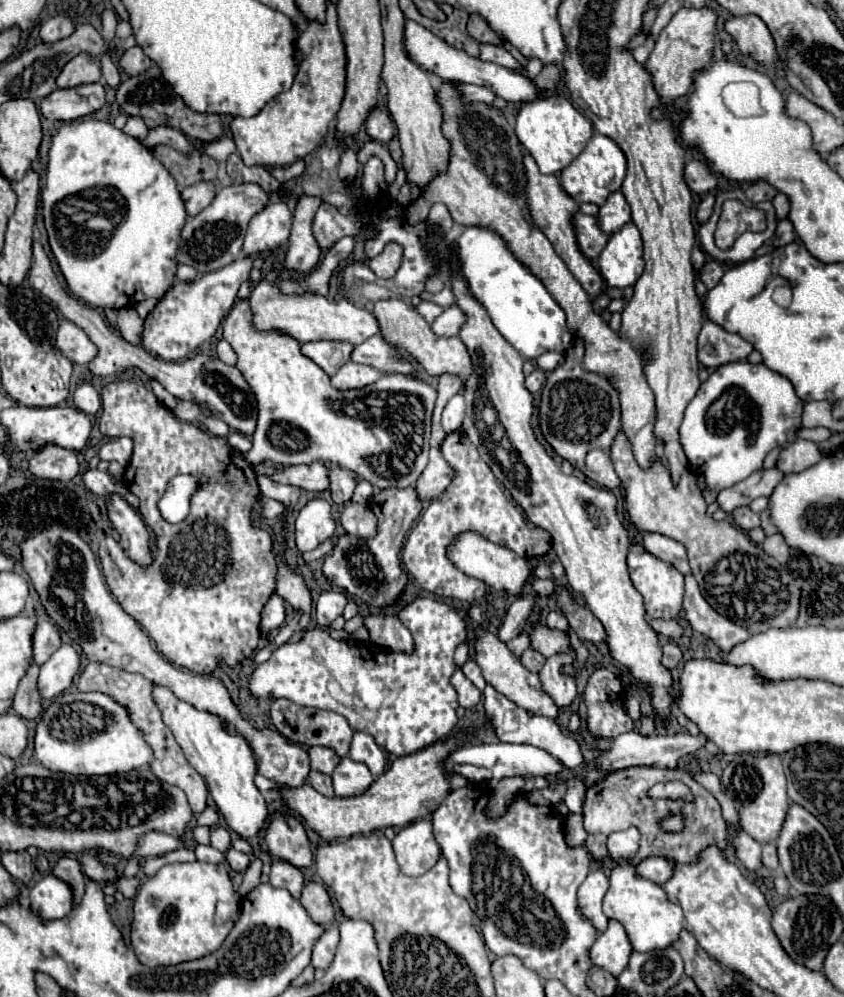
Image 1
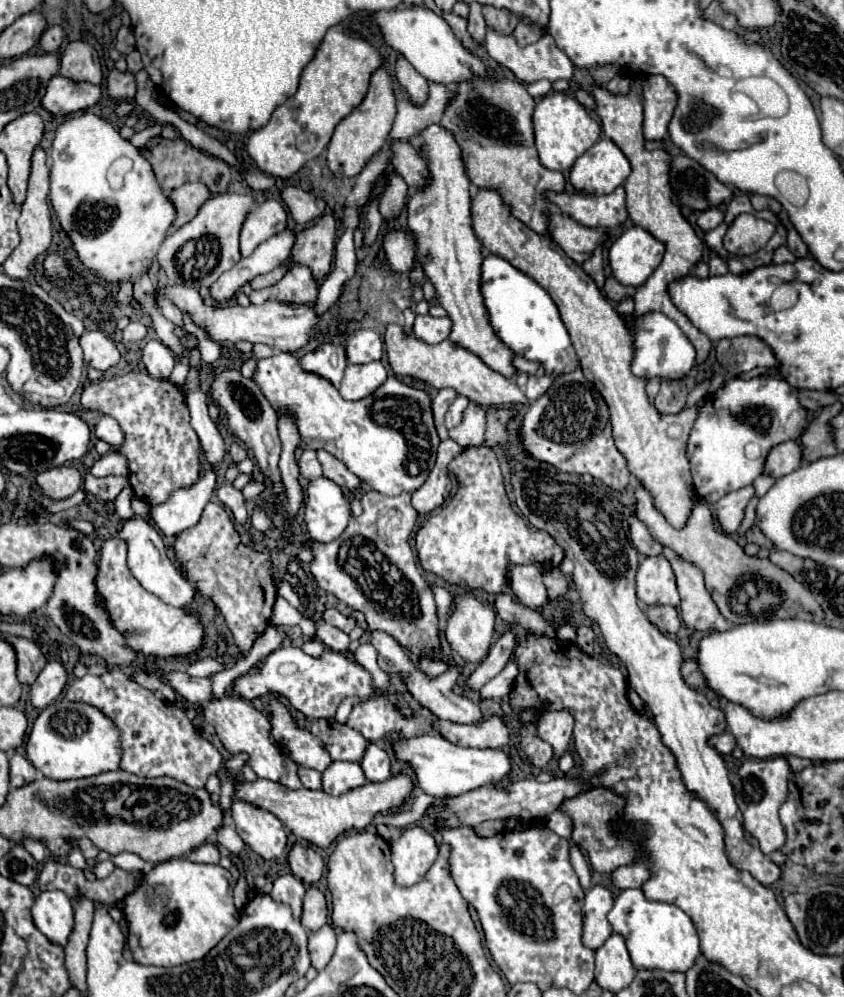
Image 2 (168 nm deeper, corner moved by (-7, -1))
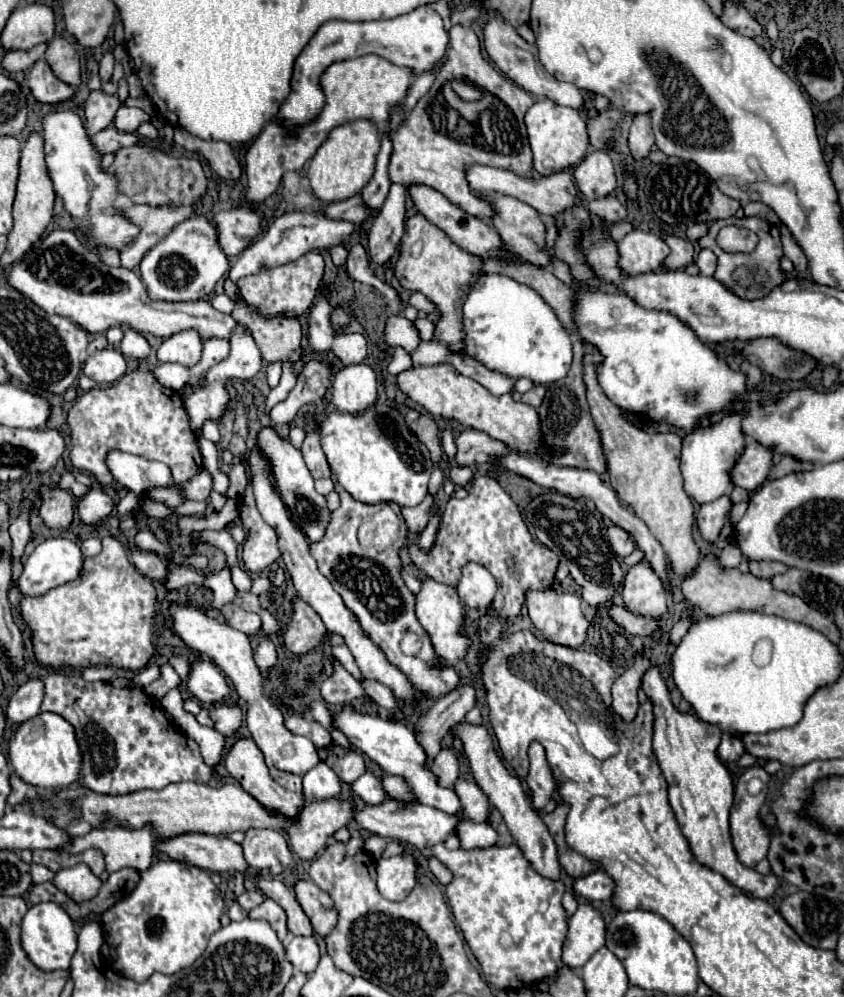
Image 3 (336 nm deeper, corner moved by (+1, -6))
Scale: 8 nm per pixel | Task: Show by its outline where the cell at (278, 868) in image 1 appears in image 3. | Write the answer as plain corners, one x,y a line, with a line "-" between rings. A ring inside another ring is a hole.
266,897
264,903
258,905
258,907
254,907
248,915
270,921
270,925
272,925
272,929
278,933
280,941
286,939
286,935
288,935
288,929
286,929
286,913
284,913
284,909
282,909
274,899

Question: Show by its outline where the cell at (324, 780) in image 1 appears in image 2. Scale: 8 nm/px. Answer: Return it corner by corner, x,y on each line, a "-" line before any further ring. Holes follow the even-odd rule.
298,768
298,776
300,776
300,782
304,784
304,788
312,788
312,790
322,788
320,772
310,770
310,768

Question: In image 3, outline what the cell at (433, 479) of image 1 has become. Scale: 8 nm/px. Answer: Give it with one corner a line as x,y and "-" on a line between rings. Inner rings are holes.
428,493
424,497
424,501
418,503
416,507
402,507
402,517
406,521
408,531
420,533
432,517
432,509
434,509
434,495
432,493

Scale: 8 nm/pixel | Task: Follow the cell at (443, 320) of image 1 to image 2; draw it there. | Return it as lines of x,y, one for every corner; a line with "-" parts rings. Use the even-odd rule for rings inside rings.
416,314
412,334
426,344
438,344
438,342
448,338
450,326
452,326
452,322
446,316
444,318
434,318
434,316
428,316
428,314
426,316

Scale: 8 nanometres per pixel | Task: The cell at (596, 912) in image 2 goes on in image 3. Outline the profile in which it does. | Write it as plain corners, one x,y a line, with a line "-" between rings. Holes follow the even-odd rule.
580,903
568,921
562,959
570,969
580,969
600,947
604,947
604,919
590,903

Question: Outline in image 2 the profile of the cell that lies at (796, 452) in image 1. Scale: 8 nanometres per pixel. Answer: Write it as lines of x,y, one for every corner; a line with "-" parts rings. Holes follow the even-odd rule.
788,440
784,444
776,444
776,448
768,452
762,474
780,478
786,476
788,472
794,472
800,466
802,466
802,448
798,442

